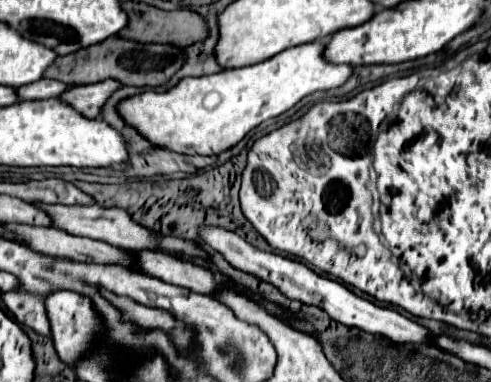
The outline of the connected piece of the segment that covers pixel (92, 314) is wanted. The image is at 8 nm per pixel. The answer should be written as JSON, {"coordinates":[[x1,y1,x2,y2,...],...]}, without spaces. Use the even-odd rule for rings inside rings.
{"coordinates":[[54,291,46,297,46,311,52,325,52,341,60,355,60,359,68,365,74,365,82,355,88,353,94,345,94,337,102,331,102,321,98,313,92,309,88,297,72,293,72,291]]}

